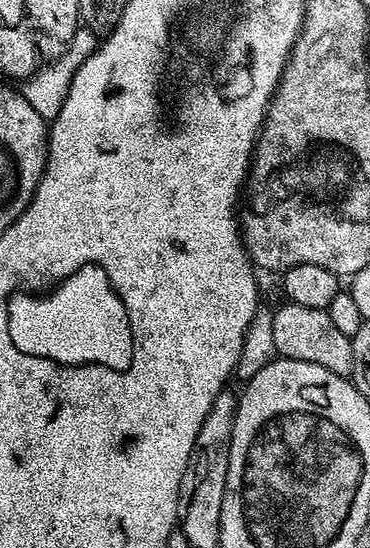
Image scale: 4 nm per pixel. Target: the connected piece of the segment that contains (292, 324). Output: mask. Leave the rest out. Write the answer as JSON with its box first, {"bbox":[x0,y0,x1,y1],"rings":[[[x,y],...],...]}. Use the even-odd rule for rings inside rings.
{"bbox":[272,301,354,378],"rings":[[[293,301],[283,304],[272,313],[277,354],[302,363],[318,363],[318,367],[326,367],[326,371],[334,371],[334,375],[351,378],[354,371],[352,338],[338,331],[338,326],[330,319],[328,311],[318,307],[298,307],[298,303]]]}

